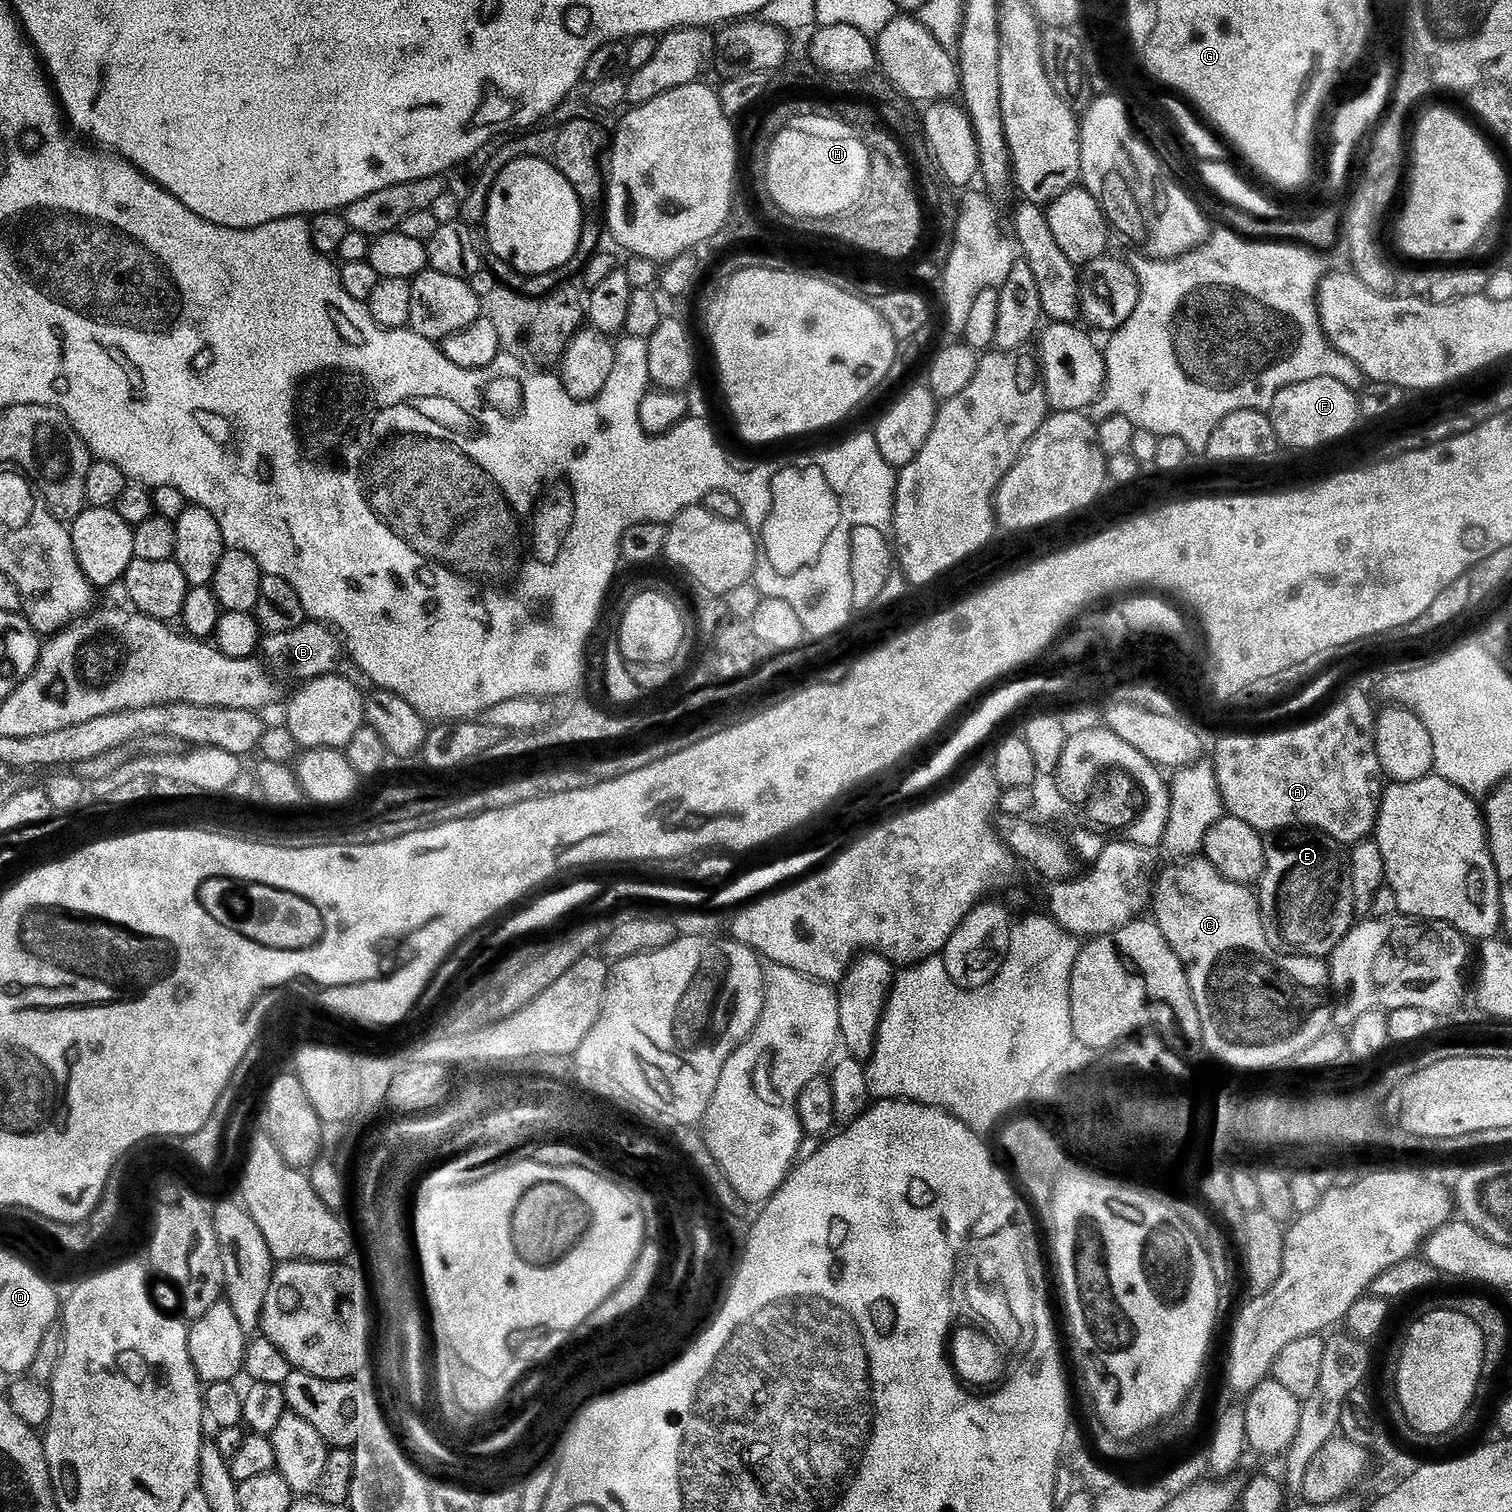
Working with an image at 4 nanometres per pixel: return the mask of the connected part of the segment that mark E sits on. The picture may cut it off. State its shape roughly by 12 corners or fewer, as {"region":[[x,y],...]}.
{"region":[[1267,841],[1260,913],[1285,949],[1327,957],[1357,915],[1345,845]]}

